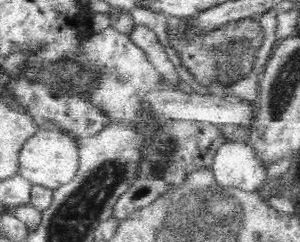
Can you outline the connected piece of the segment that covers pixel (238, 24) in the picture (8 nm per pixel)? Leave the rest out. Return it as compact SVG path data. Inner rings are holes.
M167 16L164 34L166 46L180 58L182 72L190 74L192 80L201 86L200 93L231 93L231 87L248 78L256 68L256 54L264 44L264 32L257 17L244 17L225 22L213 29L200 29L190 35L196 18Z

